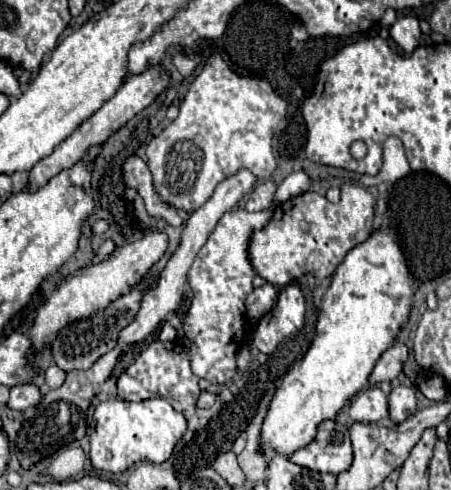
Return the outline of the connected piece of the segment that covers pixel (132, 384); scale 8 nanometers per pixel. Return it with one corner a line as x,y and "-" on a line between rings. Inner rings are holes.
152,341
140,357
118,377
118,395
126,401
144,401
150,397
164,397
172,403
176,411
186,411
188,407
196,405
200,395
198,377
190,369
190,355
180,343
162,343

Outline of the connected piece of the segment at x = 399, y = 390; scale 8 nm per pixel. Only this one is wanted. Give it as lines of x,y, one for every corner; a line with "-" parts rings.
396,385
390,393
390,417
394,423
402,423
418,409
416,391
408,385

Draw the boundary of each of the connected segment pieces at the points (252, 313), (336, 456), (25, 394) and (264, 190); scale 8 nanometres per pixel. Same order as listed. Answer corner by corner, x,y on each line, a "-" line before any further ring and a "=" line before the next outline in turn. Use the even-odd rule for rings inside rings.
266,283
266,285
262,285
262,287
256,287
256,289
250,293
248,301
246,301
248,317
250,317
250,319
260,319
262,315
266,315
266,313
272,309
276,297
278,297
278,289
276,289
272,283
=
324,421
318,427
316,439
288,459
300,467
320,471
320,473
342,473
350,469
352,463
352,445
348,427
336,421
=
24,383
24,385
18,385
18,387
12,387
10,389
8,407
10,409
16,409
16,411
24,411
28,407
38,405
40,397
42,397
40,395
40,389
34,383
=
264,181
252,189
252,193
246,199
246,209
248,211
266,211
274,209
274,195
276,195
276,183
274,181

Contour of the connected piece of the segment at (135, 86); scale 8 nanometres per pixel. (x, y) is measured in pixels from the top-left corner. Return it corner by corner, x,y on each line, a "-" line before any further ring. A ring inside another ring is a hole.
156,65
156,67
150,67
148,71
144,71
142,75
134,75
134,77
130,77
120,89
118,89
118,93
112,97
112,99
108,99
94,115
90,115
88,119
84,119
76,129
74,129
74,133
68,137
68,139
64,139
56,149
54,149
54,153
52,155
48,155
46,159
42,159
42,161
38,161
32,169
30,169
30,175
28,175
28,187
30,187
30,191
38,191
38,187
42,187
42,183
48,183
54,175
58,175
60,171
64,171
64,169
70,169
74,163
78,163
92,147
98,147
98,145
102,145
110,135
114,135
128,119
132,119
136,113
140,113
142,109
146,109
156,97
158,97
158,93
162,91
162,89
166,89
168,87
168,73
160,67
160,65

